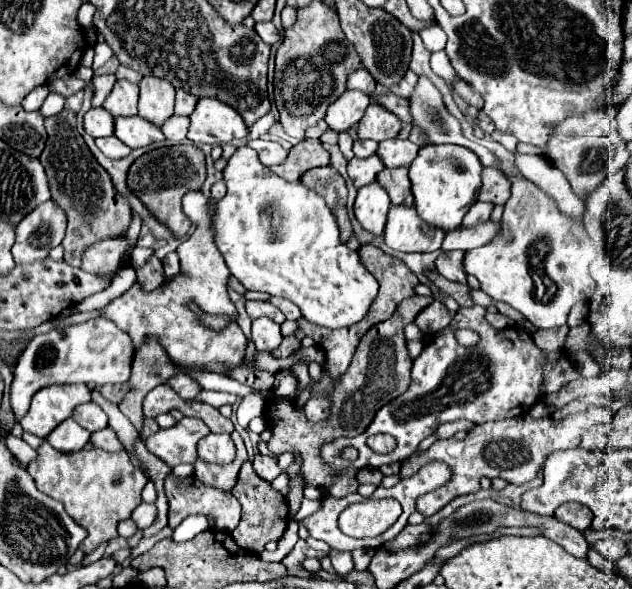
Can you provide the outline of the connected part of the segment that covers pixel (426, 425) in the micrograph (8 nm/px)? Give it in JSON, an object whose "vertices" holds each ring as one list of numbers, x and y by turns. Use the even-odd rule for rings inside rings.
{"vertices":[[473,305,473,307,469,307,469,309,459,309,459,311,455,313,455,317,453,317,453,321,451,321,451,325,449,325,449,327,445,327,443,331,439,331,439,333,435,333,435,335,433,335,433,341,431,341,429,345,425,345,425,349,423,349,423,353,421,353,421,355,419,355,419,357,417,357,417,359,413,361,413,369,411,369,411,385,409,385,409,389,407,389,407,393,405,393,405,395,401,395,401,397,397,397,397,399,393,399,393,401,391,401,391,403,387,403,385,407,381,407,381,409,377,411,377,415,373,417,373,421,371,421,371,425,369,425,369,427,367,427,367,429,365,429,365,431,363,431,361,435,357,435,357,437,339,437,339,439,333,439,333,441,329,441,327,445,323,445,323,447,321,447,321,459,323,459,323,463,327,463,329,467,333,467,333,471,335,471,335,473,341,473,341,471,343,471,343,469,347,469,347,467,355,467,355,469,363,469,363,467,379,467,379,465,385,465,385,463,395,463,395,461,403,461,405,457,409,457,411,453,415,453,415,451,417,451,417,445,419,445,419,443,421,443,421,441,423,441,425,437,429,437,431,433,435,433,435,431,437,431,437,427,441,425,441,419,439,419,439,415,441,415,441,411,443,411,443,409,453,409,453,413,455,413,453,417,455,417,455,419,467,419,467,421,471,421,471,423,475,423,475,425,477,425,477,423,485,423,485,421,501,421,501,419,513,419,513,417,519,417,521,413,527,413,527,409,529,409,531,405,535,405,535,403,537,403,537,399,541,399,541,397,543,397,545,393,553,393,553,391,557,391,557,389,561,389,561,387,563,387,565,383,569,383,569,381,573,381,573,379,577,379,577,377,579,377,579,373,575,371,575,367,573,367,573,363,569,363,569,359,567,359,567,355,565,355,565,353,561,353,561,351,557,351,557,353,549,353,549,355,545,355,545,353,543,353,541,349,537,349,537,347,535,347,535,343,533,343,533,339,531,339,531,335,523,335,523,331,519,331,517,327,509,327,509,329,495,329,495,327,491,327,491,325,489,325,489,323,487,323,487,321,483,319,483,313,485,313,485,307,479,307,479,305],[461,327,469,327,469,329,473,329,473,331,477,331,477,333,479,333,479,337,481,337,481,341,479,341,479,343,477,343,475,347,463,347,463,345,459,345,459,343,457,343,457,339,455,339,455,331,457,331,457,329,461,329],[373,433,391,433,391,435,393,435,393,437,397,439,397,449,395,449,395,451,393,451,391,455,375,455,373,451,367,451,367,445,365,445,365,439,367,439,369,435,373,435],[347,445,353,445,355,449,359,449,359,457,357,457,355,461,349,461,349,463,347,463,347,461,341,461,341,459,337,457,337,455,339,455,339,449,343,449,343,447,347,447]]}

